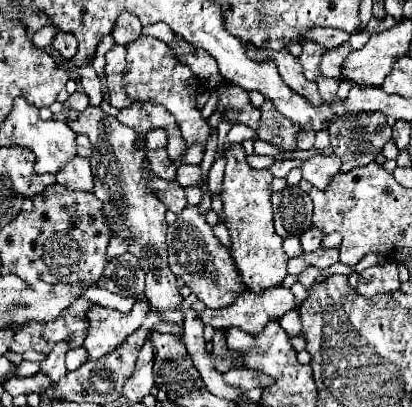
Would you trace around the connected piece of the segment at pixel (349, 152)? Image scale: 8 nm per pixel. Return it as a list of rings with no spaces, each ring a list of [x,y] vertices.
[[[352,113],[352,115],[344,115],[342,119],[340,117],[332,119],[328,133],[332,139],[334,155],[338,155],[342,161],[340,171],[348,173],[350,169],[354,169],[358,165],[366,165],[376,159],[376,155],[382,151],[384,143],[390,139],[390,125],[386,123],[386,117],[380,113]]]

